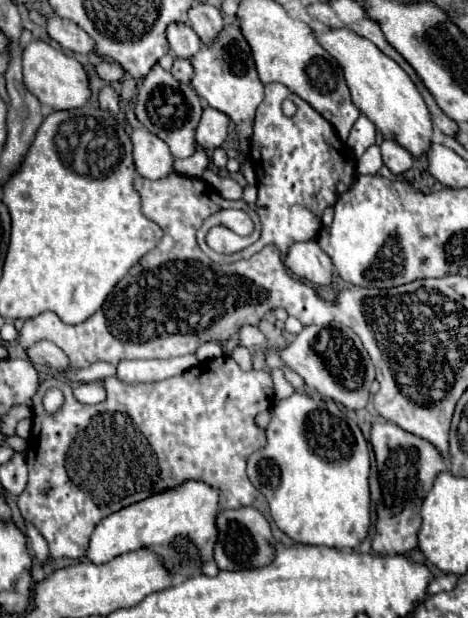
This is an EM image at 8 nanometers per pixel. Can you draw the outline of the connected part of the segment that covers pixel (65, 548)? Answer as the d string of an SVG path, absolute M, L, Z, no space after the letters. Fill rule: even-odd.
M221 356L159 382L123 384L119 378L111 376L103 380L103 388L107 398L87 406L73 398L71 386L49 378L41 382L33 398L33 430L25 454L29 484L19 496L17 506L23 518L43 534L53 558L85 560L91 532L101 518L189 478L221 488L221 510L253 504L259 492L249 482L245 466L247 458L267 442L265 430L255 424L255 416L269 410L273 402L273 380L267 372L245 372L231 356ZM51 388L59 388L65 396L63 406L53 414L43 408L43 394Z

